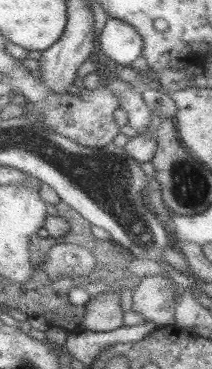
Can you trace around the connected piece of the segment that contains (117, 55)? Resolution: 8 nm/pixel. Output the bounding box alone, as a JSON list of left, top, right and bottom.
[100,18,144,67]

